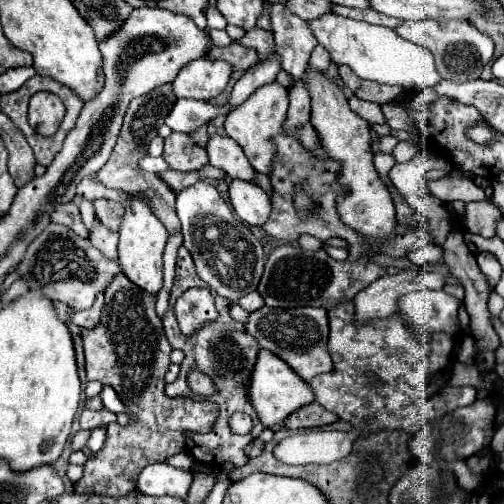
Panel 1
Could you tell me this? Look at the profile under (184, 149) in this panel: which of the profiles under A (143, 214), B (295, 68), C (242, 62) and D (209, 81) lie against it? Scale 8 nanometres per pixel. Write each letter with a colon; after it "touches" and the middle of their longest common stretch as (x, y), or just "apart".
A: apart
B: apart
C: apart
D: apart

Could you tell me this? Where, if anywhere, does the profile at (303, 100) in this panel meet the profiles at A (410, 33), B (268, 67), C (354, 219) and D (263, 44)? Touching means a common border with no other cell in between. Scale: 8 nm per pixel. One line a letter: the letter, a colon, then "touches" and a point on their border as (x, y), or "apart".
A: apart
B: apart
C: touches (309, 97)
D: apart

